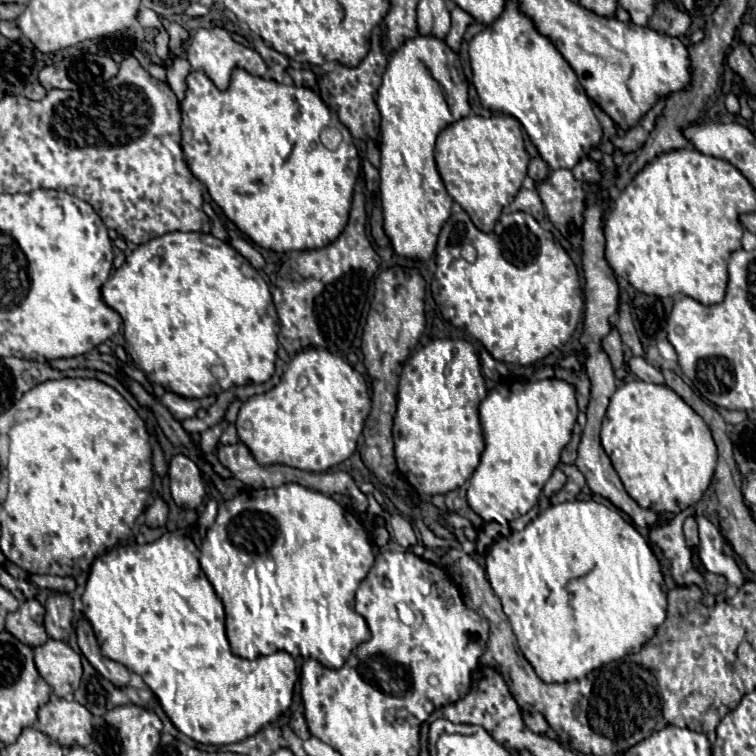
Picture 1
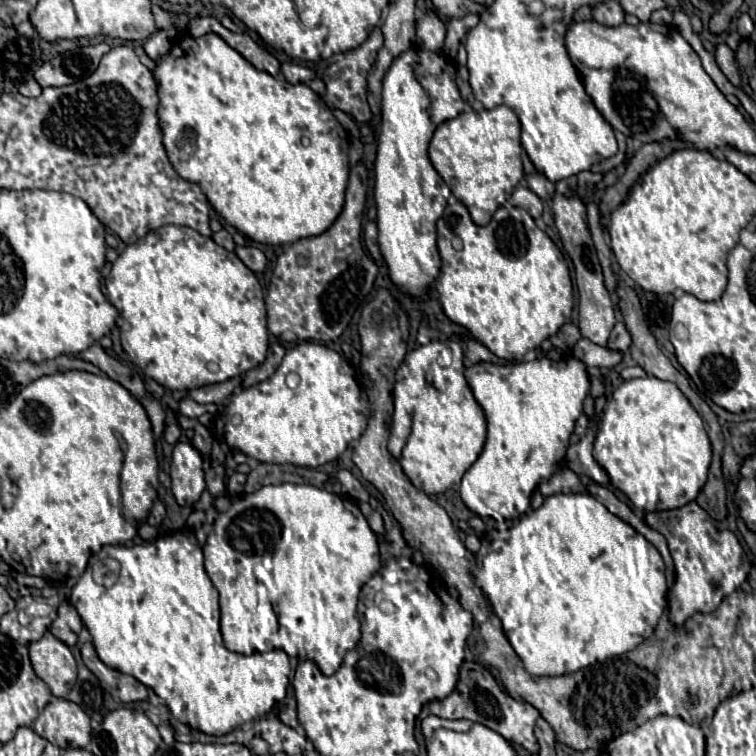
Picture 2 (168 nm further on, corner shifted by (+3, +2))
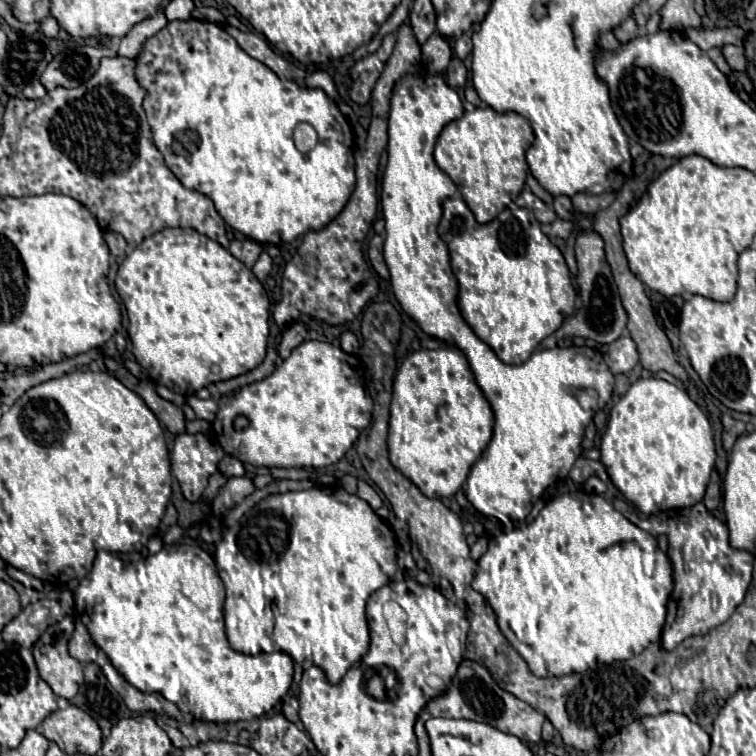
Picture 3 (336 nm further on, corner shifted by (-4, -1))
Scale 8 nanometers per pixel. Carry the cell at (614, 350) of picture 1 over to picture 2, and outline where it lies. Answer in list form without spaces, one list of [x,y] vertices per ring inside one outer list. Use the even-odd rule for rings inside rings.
[[[567,178],[555,184],[557,192],[553,196],[553,214],[555,214],[555,226],[559,230],[561,242],[565,252],[569,254],[573,266],[575,266],[575,282],[577,282],[577,290],[579,290],[579,330],[585,338],[589,338],[591,342],[605,346],[609,340],[609,334],[615,326],[615,314],[613,314],[613,302],[611,302],[611,294],[605,288],[605,278],[603,278],[603,270],[589,234],[589,226],[587,226],[587,210],[585,204],[581,202],[581,198],[567,198],[565,192],[567,190],[575,190],[577,182],[575,178]]]

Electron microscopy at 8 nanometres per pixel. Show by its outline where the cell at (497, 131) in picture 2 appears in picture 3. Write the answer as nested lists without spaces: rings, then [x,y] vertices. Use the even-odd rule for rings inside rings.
[[[478,107],[466,111],[460,119],[454,119],[442,129],[434,147],[434,159],[456,183],[462,199],[476,215],[476,221],[488,223],[510,207],[522,191],[528,175],[524,153],[532,141],[534,133],[526,117],[514,111],[498,113],[490,107]]]

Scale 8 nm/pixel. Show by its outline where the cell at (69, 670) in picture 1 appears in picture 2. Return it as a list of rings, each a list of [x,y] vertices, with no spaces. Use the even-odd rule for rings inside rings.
[[[47,630],[41,640],[29,644],[29,656],[35,674],[49,690],[59,698],[67,698],[77,682],[77,662],[71,650]]]

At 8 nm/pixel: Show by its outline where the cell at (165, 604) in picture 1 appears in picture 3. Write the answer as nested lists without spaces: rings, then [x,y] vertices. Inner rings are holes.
[[[178,543],[178,545],[164,545],[158,553],[148,555],[146,559],[140,559],[136,563],[126,563],[120,557],[112,555],[112,553],[98,553],[92,571],[88,573],[88,577],[82,579],[82,583],[76,587],[74,591],[74,607],[76,607],[76,615],[80,617],[80,621],[88,627],[94,643],[108,655],[110,663],[116,667],[116,671],[136,689],[144,691],[144,693],[160,693],[164,699],[172,701],[174,705],[178,705],[178,709],[182,713],[190,713],[194,719],[202,719],[202,721],[214,721],[214,723],[232,723],[232,721],[250,721],[256,717],[262,717],[264,713],[272,711],[272,707],[288,693],[290,683],[292,683],[292,659],[286,653],[262,653],[256,657],[244,655],[244,653],[236,653],[230,649],[226,633],[224,633],[224,615],[222,615],[222,607],[224,607],[224,585],[218,577],[218,571],[214,559],[199,543]]]

